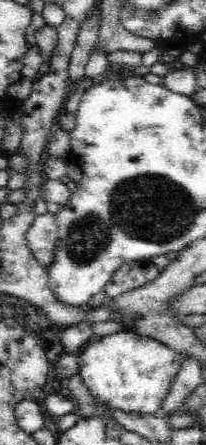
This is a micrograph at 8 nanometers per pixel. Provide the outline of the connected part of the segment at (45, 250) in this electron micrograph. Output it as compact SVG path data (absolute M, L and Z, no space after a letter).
M49 212L34 217L30 229L26 230L26 246L42 267L46 268L55 261L58 230L56 217Z

